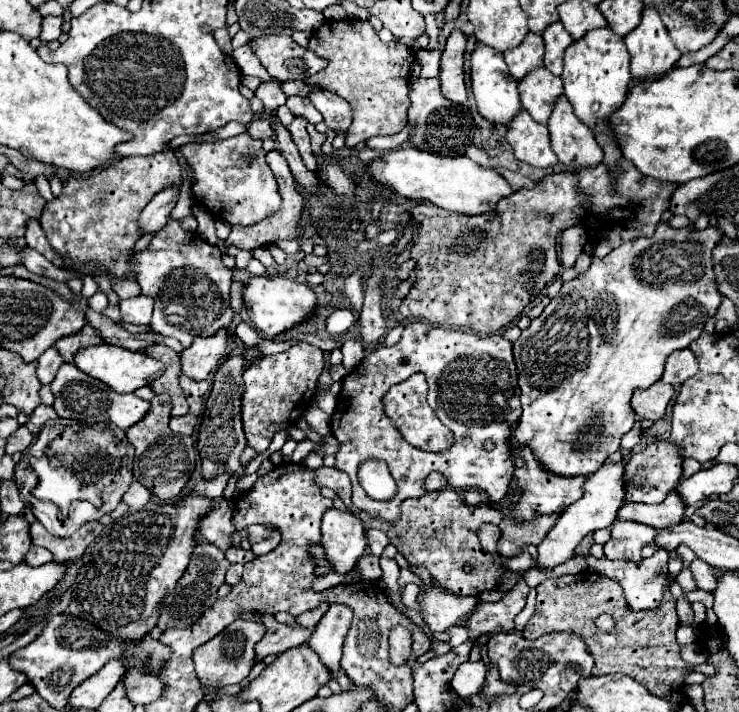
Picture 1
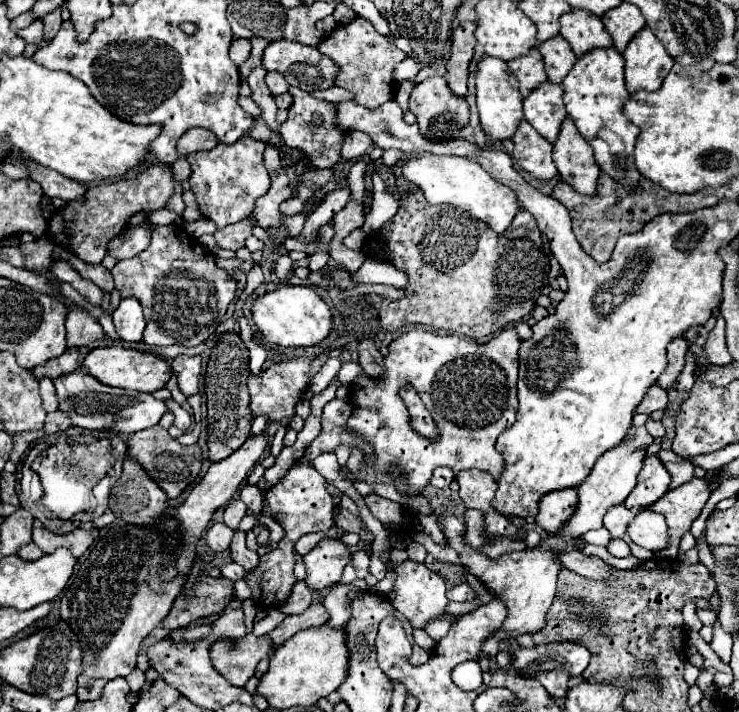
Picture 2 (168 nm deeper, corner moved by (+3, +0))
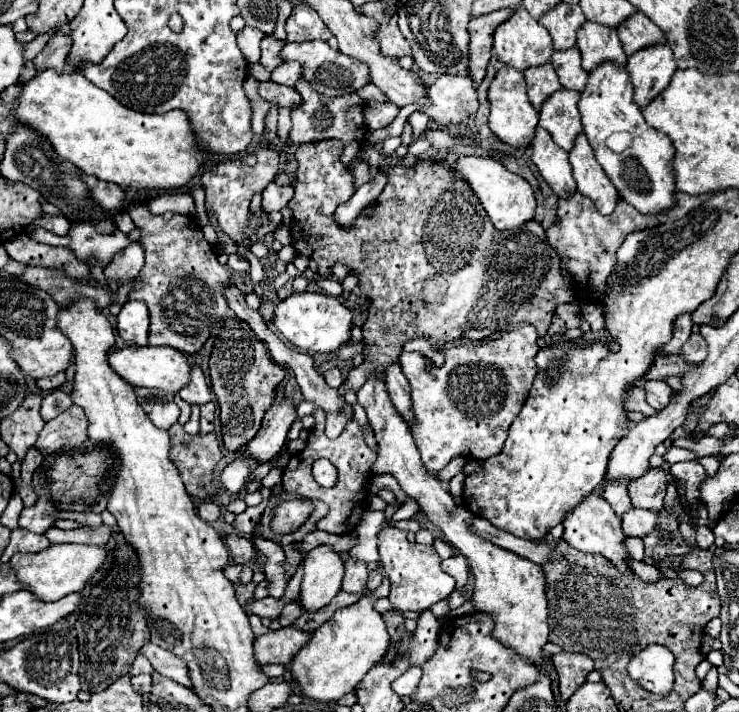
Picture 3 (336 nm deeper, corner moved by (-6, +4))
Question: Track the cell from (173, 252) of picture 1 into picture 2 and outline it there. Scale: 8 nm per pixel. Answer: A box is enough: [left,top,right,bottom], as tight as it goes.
[111,226,237,346]

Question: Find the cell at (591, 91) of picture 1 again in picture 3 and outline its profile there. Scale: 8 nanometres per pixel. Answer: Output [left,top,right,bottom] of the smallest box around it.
[580,64,676,214]

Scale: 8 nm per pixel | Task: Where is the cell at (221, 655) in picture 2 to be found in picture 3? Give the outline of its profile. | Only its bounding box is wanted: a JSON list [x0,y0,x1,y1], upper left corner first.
[254,626,310,666]

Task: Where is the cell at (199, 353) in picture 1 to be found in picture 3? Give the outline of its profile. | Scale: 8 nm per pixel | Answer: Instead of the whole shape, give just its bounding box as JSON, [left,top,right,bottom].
[178,364,212,406]

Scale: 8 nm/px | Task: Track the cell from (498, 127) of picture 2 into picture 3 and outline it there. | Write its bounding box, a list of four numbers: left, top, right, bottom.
[488,66,538,148]

